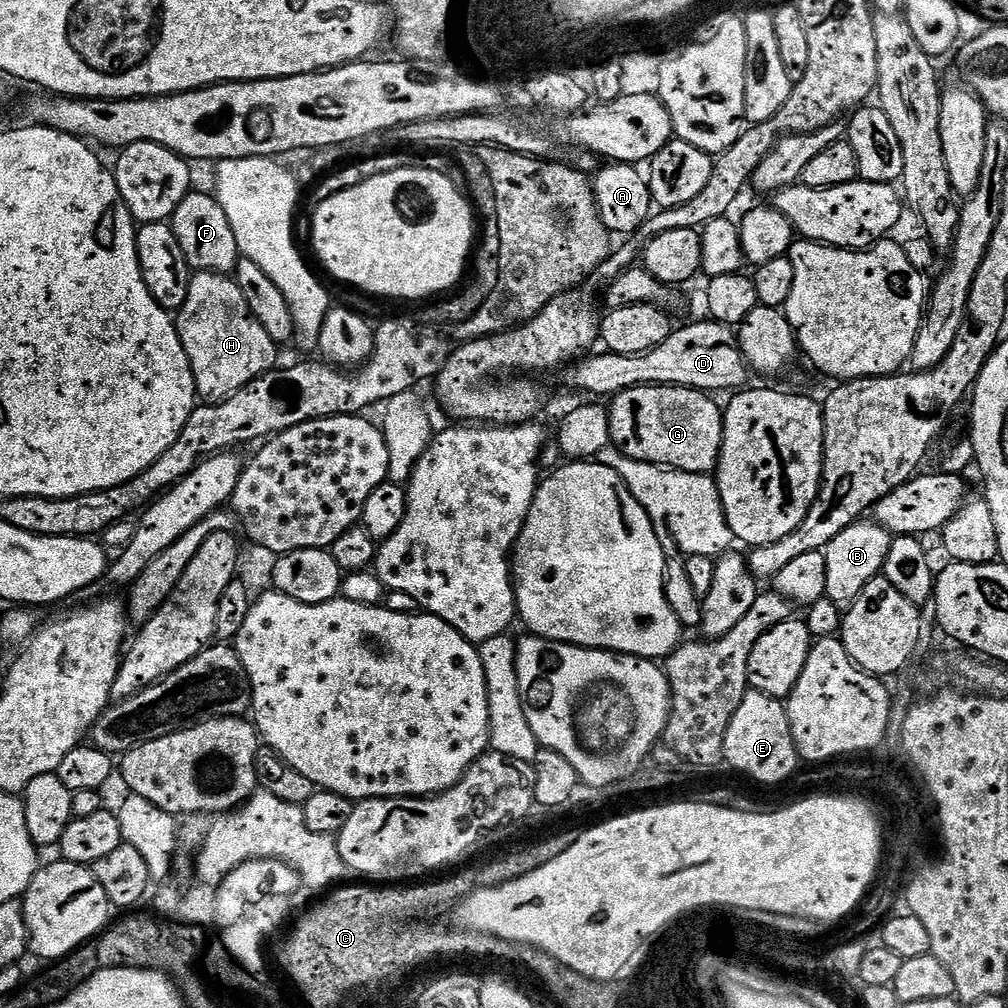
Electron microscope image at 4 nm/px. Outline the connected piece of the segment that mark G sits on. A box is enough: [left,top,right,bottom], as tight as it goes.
[611,384,724,473]

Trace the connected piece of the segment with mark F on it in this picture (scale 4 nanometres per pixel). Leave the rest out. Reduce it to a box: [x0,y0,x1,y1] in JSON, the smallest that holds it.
[171,190,240,273]

